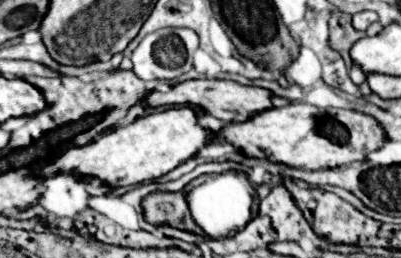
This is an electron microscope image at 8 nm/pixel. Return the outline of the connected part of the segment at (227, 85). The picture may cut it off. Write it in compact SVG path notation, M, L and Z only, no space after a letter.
M186 80L182 84L170 86L166 90L156 90L152 92L152 96L148 96L148 100L144 100L148 106L200 106L204 108L208 114L216 116L218 120L236 120L238 122L246 122L250 120L254 114L270 110L272 108L272 98L274 96L270 90L266 88L256 88L256 86L242 86L234 80Z

